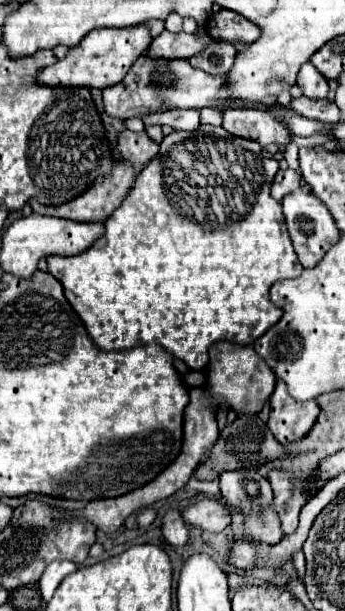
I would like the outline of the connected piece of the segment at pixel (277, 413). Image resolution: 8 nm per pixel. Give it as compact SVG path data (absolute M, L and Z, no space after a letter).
M277 381L277 387L269 399L269 421L267 429L275 435L281 445L295 443L311 431L319 415L317 401L295 401L287 395L287 387Z

